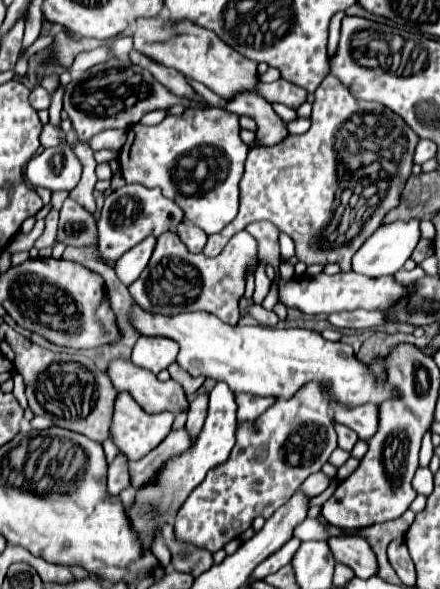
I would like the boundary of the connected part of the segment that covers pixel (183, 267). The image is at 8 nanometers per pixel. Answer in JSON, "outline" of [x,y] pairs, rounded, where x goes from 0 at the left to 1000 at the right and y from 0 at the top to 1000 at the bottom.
{"outline":[[[543,392],[498,436],[475,440],[461,430],[434,430],[402,396],[370,396],[357,406],[339,450],[316,474],[293,487],[302,511],[339,531],[416,531],[416,528],[470,528],[489,531],[509,548],[534,552],[543,545],[543,508],[557,497],[557,457],[584,443],[584,409]]]}

